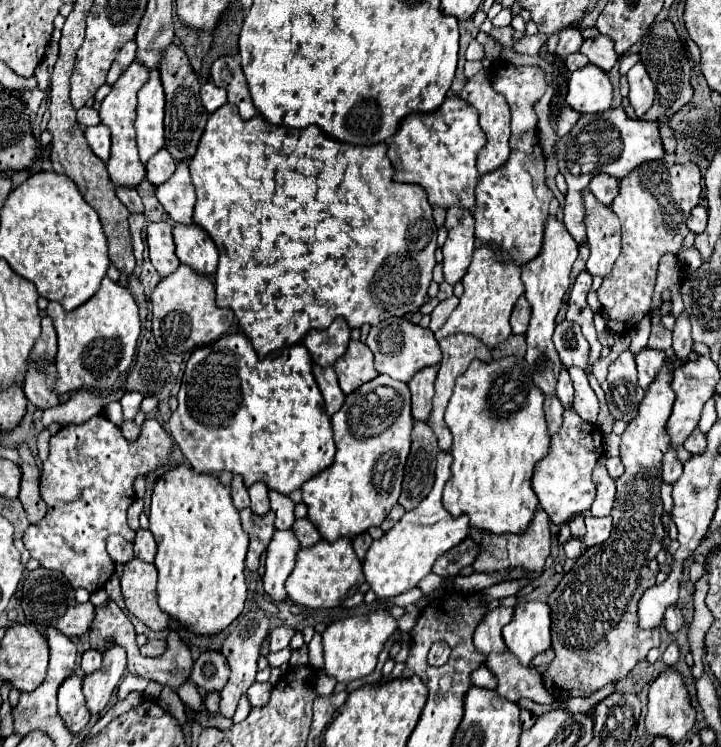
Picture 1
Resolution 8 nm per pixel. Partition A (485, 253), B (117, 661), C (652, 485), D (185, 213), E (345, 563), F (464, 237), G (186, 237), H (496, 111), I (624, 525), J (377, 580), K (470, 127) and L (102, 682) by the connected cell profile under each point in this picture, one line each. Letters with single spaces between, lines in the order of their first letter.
A
B L
C I
D
E
F
G
H
J
K

